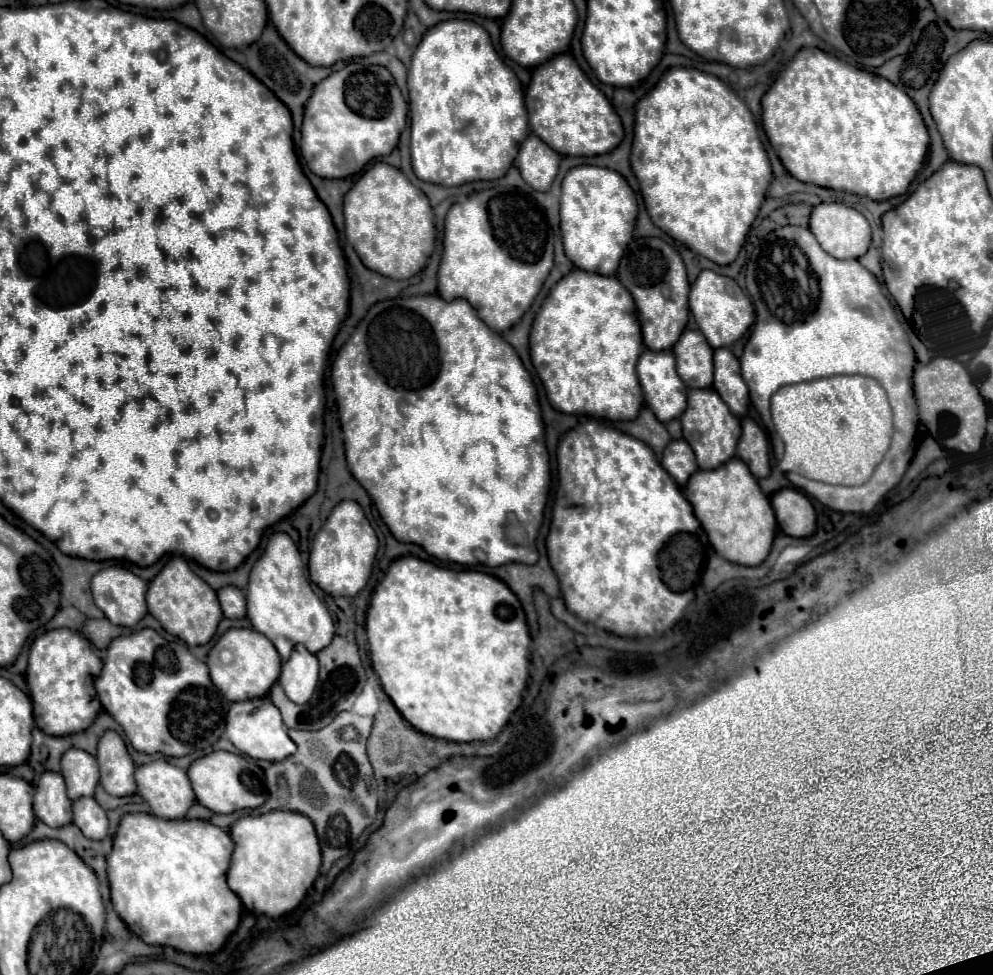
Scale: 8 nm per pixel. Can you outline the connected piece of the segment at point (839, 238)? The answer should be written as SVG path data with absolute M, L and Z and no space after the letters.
M820 203L812 209L810 231L822 245L822 249L836 259L858 259L870 247L870 225L862 213L842 203Z

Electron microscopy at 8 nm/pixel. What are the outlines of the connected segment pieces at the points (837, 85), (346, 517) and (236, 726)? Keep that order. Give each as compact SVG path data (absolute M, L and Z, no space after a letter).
M816 47L800 49L764 93L762 125L790 175L874 201L904 195L930 145L922 115L902 89Z
M340 501L326 519L326 523L322 525L322 529L316 533L314 543L310 547L308 559L310 579L330 595L352 597L360 593L368 583L376 551L378 539L362 507L356 501Z
M256 697L242 703L232 703L226 715L226 733L228 739L234 743L234 747L252 759L282 761L288 755L296 753L296 743L290 739L278 707L268 697Z

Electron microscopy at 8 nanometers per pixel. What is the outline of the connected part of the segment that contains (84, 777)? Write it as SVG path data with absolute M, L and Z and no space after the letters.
M70 747L60 759L60 767L68 787L68 797L72 801L82 795L94 795L94 789L98 783L98 763L94 755L82 749Z

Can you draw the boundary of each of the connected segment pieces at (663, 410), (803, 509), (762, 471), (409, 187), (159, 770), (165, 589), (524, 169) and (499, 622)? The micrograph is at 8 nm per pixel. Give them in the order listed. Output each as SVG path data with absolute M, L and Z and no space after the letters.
M644 351L636 365L648 407L666 423L686 409L686 385L678 379L672 351Z
M792 487L776 491L772 497L772 507L780 529L790 537L810 537L816 529L816 511L808 497Z
M742 419L742 435L738 441L736 455L750 467L754 477L766 477L768 465L768 439L762 427L752 419Z
M374 163L346 193L344 223L348 243L354 247L362 263L368 269L392 279L408 279L422 271L434 249L434 213L428 197L418 187L414 187L400 169L394 169L386 163Z
M152 761L136 767L138 795L162 819L184 819L194 803L194 791L184 769L168 761Z
M172 557L168 565L150 581L146 593L148 611L158 619L158 623L174 637L180 637L188 645L204 645L216 633L218 621L222 619L222 609L216 591L202 581L186 563L184 557Z
M536 135L526 137L514 161L524 181L536 191L550 189L558 171L558 163L560 163L560 155Z
M414 555L398 557L372 595L366 635L384 691L402 717L426 735L458 743L494 739L520 705L528 679L530 633L518 597L496 577L444 569Z

